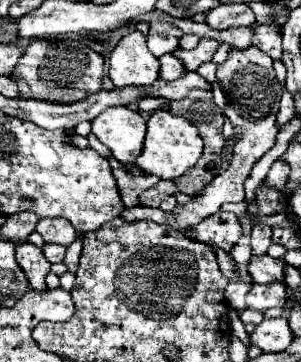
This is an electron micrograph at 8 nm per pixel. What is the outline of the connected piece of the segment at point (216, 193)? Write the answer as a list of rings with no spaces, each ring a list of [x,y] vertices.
[[[249,47],[249,49],[231,49],[229,57],[225,63],[221,63],[217,67],[217,81],[227,97],[227,107],[223,111],[223,115],[231,121],[235,133],[239,135],[235,147],[233,147],[233,155],[231,161],[227,165],[227,169],[217,175],[199,195],[191,197],[189,203],[185,205],[175,205],[175,209],[167,215],[167,225],[181,231],[187,229],[191,225],[197,225],[197,221],[203,221],[205,217],[209,217],[211,213],[219,211],[223,203],[229,201],[245,201],[245,189],[243,183],[245,179],[251,175],[253,165],[267,153],[265,149],[269,149],[271,145],[275,145],[275,137],[277,137],[277,111],[279,111],[279,99],[281,99],[281,85],[275,77],[273,71],[273,61],[267,53]]]

